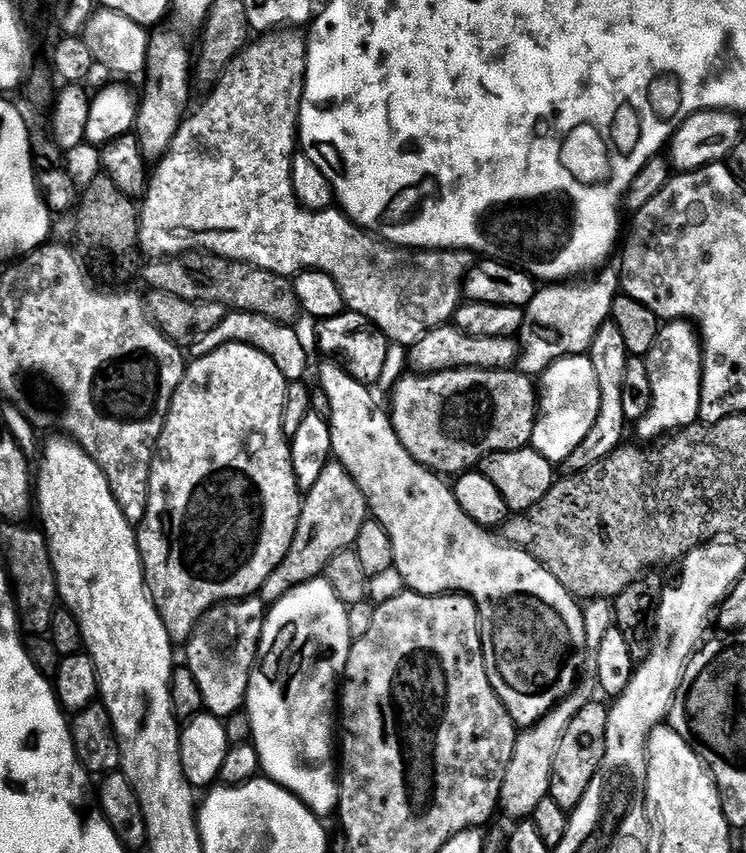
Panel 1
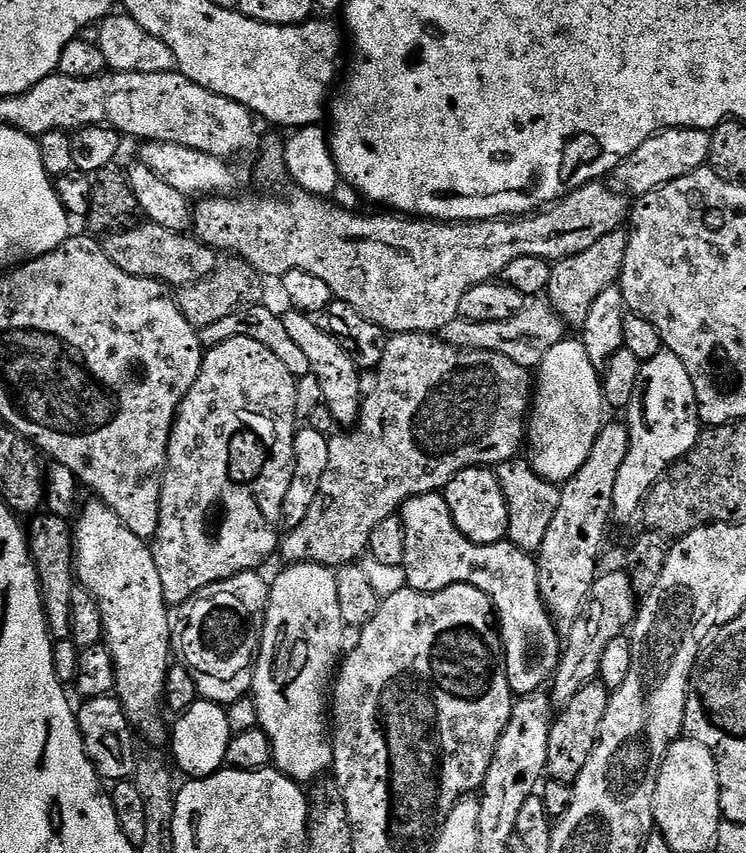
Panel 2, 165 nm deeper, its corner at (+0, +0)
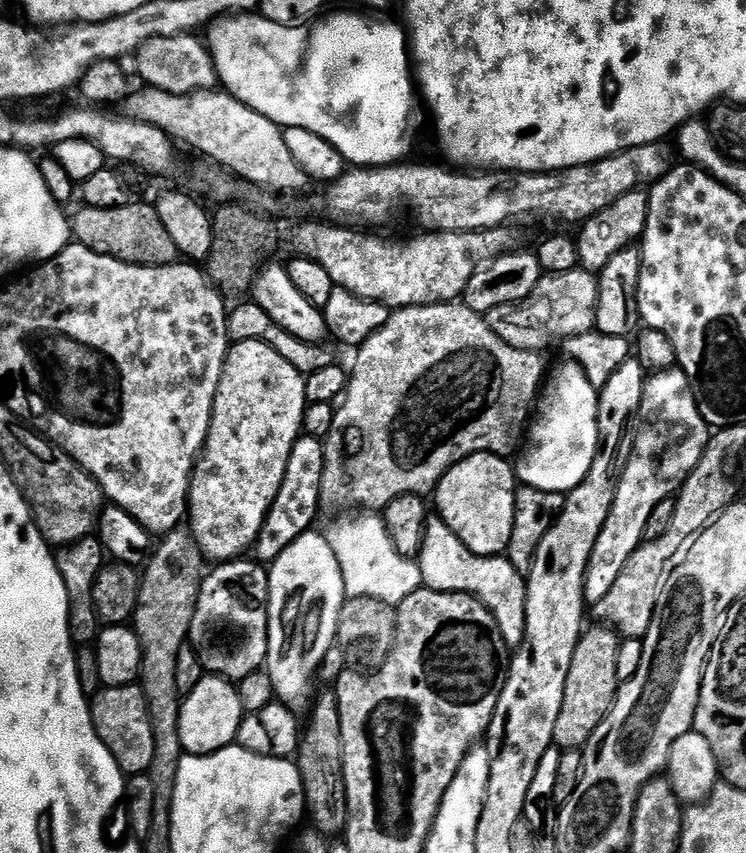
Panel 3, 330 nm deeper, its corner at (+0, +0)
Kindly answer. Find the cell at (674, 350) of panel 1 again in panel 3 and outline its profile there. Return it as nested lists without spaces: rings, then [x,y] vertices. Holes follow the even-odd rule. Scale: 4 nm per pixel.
[[[673,366],[664,372],[651,373],[645,379],[640,409],[634,417],[628,461],[616,481],[614,502],[590,554],[584,579],[584,599],[589,605],[594,606],[606,598],[618,574],[622,574],[622,566],[626,566],[630,554],[640,547],[654,506],[673,499],[685,487],[694,466],[698,466],[702,458],[708,437],[704,419],[698,414],[696,399],[683,370]]]

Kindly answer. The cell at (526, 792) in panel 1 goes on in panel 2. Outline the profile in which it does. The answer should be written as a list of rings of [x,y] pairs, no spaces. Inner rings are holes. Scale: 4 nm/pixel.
[[[627,571],[608,572],[605,576],[604,573],[597,575],[592,583],[592,593],[588,595],[588,603],[584,605],[575,623],[569,627],[573,628],[566,632],[560,665],[550,686],[552,703],[557,709],[563,710],[567,707],[574,694],[578,694],[584,686],[593,683],[599,677],[602,654],[606,651],[606,646],[614,642],[614,638],[629,631],[628,627],[636,616],[636,602],[638,595]]]

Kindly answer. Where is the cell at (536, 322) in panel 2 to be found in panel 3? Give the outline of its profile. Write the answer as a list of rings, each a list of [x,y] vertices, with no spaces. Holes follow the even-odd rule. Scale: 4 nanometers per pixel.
[[[579,267],[571,268],[569,272],[554,274],[553,272],[541,275],[535,292],[532,292],[522,302],[498,306],[486,314],[490,330],[502,338],[512,348],[521,348],[523,352],[540,352],[548,348],[552,343],[563,342],[572,336],[586,335],[593,331],[596,322],[596,289],[597,277],[593,273],[581,270]]]

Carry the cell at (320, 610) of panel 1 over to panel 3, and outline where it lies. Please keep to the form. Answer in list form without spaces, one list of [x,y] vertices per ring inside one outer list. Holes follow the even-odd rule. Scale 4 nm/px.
[[[316,530],[303,532],[268,568],[268,659],[266,673],[272,683],[275,699],[293,710],[307,709],[312,696],[312,679],[328,651],[336,644],[338,614],[342,610],[346,593],[342,582],[342,570],[338,558],[334,558],[329,537],[319,536]]]

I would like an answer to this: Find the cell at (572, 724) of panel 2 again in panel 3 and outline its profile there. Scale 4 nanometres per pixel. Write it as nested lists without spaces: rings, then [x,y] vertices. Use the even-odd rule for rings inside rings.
[[[604,626],[589,627],[581,635],[566,674],[566,690],[562,694],[562,710],[558,722],[554,722],[553,745],[560,750],[580,750],[598,730],[598,726],[610,714],[612,703],[616,701],[616,690],[622,681],[616,676],[618,670],[618,650],[620,640],[615,631]]]

